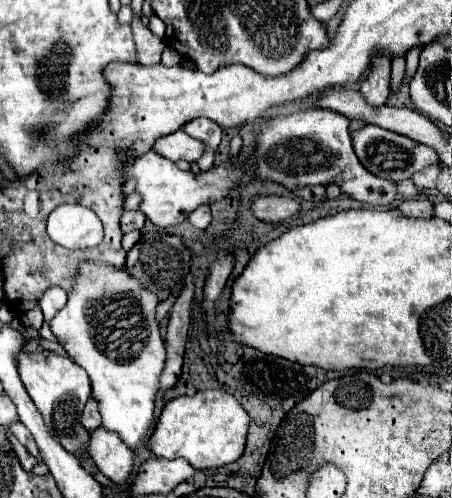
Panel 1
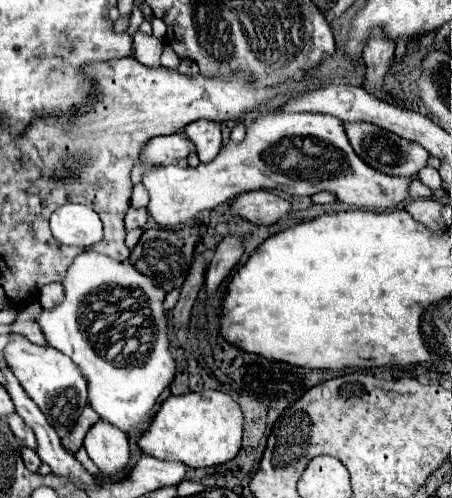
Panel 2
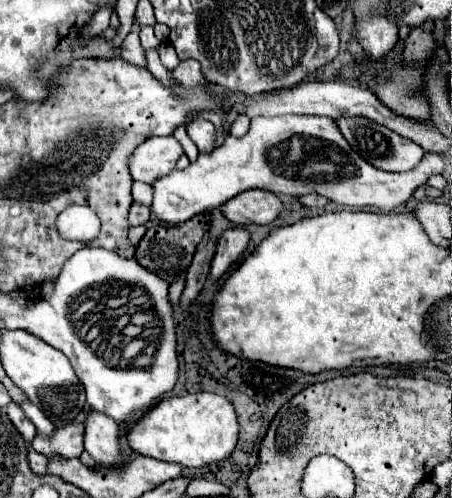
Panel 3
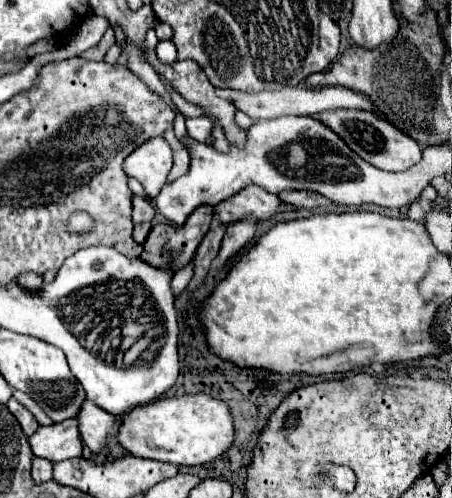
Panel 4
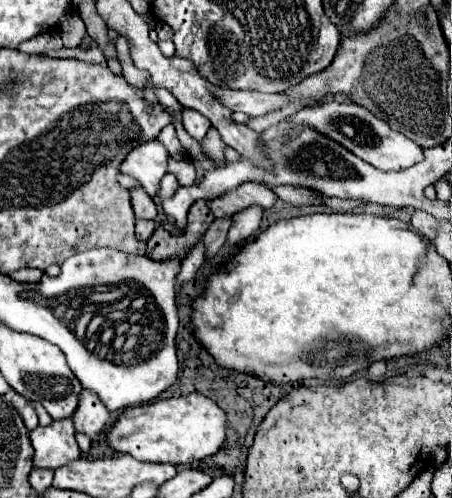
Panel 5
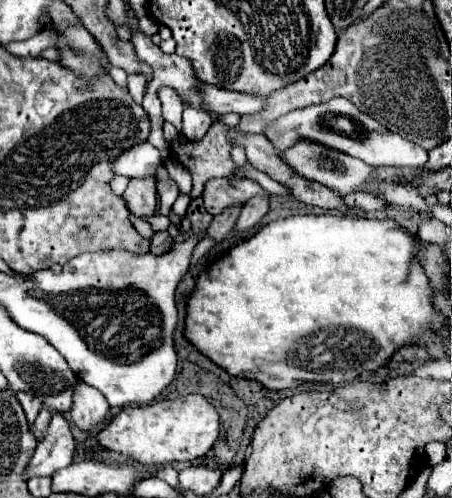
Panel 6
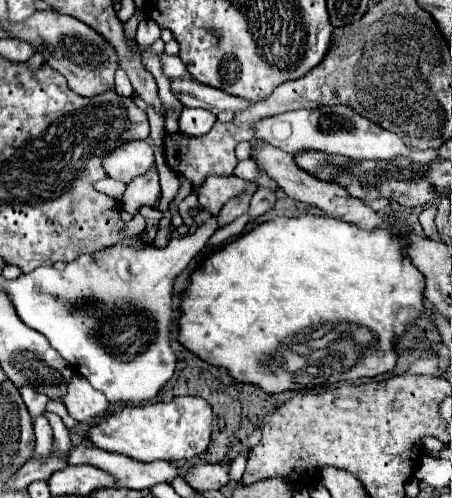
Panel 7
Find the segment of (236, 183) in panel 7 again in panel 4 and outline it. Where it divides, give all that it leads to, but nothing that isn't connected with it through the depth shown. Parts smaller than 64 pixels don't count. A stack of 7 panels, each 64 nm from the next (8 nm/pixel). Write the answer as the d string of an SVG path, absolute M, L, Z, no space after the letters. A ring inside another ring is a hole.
M246 186L236 196L222 200L214 208L214 212L220 218L220 222L230 224L244 216L256 216L258 220L270 218L272 214L276 214L278 204L280 204L280 198L276 194L272 194L260 186Z

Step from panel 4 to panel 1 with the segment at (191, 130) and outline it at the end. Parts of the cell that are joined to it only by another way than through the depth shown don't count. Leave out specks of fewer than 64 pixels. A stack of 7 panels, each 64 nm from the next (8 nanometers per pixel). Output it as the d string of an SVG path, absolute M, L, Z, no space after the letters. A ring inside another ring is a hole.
M196 118L196 120L188 122L188 124L184 124L182 130L184 130L188 136L204 142L206 150L204 150L204 154L200 156L198 164L200 164L202 170L208 170L208 168L214 164L214 156L216 156L216 152L218 152L218 144L220 144L220 140L222 140L222 128L220 128L216 122L208 120L208 118Z

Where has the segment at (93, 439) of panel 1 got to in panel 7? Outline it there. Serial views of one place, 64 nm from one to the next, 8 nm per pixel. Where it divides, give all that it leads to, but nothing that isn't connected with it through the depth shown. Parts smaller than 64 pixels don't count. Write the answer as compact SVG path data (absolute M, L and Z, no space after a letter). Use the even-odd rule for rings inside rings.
M74 374L68 382L68 392L64 396L64 404L68 408L68 414L76 422L98 418L106 412L108 400L102 392L98 392L84 376Z

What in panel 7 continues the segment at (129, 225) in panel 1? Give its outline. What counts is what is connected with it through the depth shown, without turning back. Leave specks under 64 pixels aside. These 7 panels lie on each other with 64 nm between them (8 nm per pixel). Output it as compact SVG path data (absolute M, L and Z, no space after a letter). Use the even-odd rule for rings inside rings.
M152 166L146 174L138 176L132 184L126 186L124 198L122 198L122 208L126 212L138 214L142 206L156 206L160 198L160 182L158 182L158 170Z

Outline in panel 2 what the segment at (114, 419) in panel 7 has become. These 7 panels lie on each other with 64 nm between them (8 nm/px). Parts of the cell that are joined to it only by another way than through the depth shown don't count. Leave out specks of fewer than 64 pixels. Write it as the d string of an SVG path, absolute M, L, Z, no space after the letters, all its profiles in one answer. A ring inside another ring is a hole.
M204 390L184 396L170 396L154 414L150 426L138 438L144 454L158 460L176 460L190 468L206 468L232 460L242 446L242 410L224 392Z

